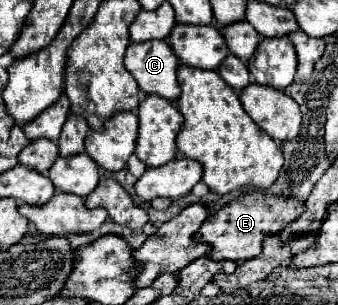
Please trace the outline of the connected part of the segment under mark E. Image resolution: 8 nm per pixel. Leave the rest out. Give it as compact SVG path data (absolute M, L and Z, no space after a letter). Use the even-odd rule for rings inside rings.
M247 192L231 200L227 206L223 206L223 222L205 220L195 240L213 246L209 252L213 260L245 262L249 258L259 256L265 236L281 232L289 222L293 222L303 212L305 212L305 200L299 200L295 196L269 196L261 192Z

